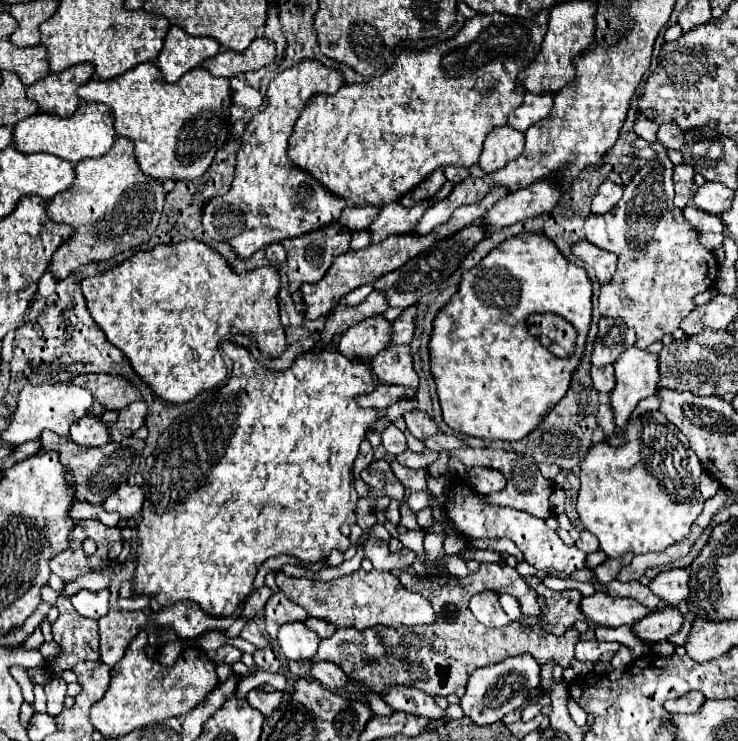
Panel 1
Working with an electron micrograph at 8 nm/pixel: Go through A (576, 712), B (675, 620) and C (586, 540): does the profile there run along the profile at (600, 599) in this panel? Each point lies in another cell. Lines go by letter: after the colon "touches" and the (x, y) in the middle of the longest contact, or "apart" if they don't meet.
A: apart
B: touches (641, 619)
C: apart

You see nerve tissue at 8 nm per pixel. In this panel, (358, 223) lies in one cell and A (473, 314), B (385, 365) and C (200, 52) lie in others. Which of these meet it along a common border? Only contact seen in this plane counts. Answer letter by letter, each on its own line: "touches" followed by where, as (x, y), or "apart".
A: apart
B: apart
C: apart

